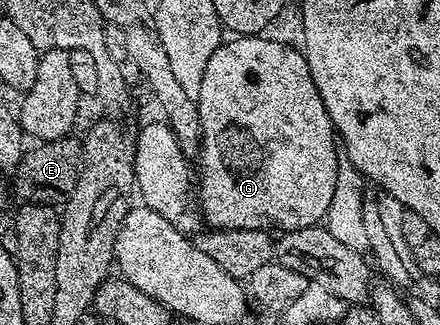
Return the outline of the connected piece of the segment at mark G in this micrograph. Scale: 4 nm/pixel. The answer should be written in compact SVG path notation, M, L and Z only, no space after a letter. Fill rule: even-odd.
M249 35L247 37L232 37L221 42L218 49L214 49L214 53L210 53L210 61L206 61L205 73L202 75L202 83L199 95L195 98L198 113L201 119L201 141L198 154L198 162L200 161L200 211L204 214L204 219L209 228L225 231L226 229L258 229L259 231L271 232L272 227L280 227L281 232L288 232L292 230L306 229L307 227L315 227L323 220L324 216L330 211L330 197L334 197L334 181L338 181L338 157L336 156L336 149L338 146L338 132L333 127L330 121L330 113L326 113L326 105L322 105L322 97L318 93L318 89L314 85L314 77L310 77L310 65L306 61L303 50L299 46L283 47L280 43L275 43L272 39L264 39L268 37L261 37L260 35Z

